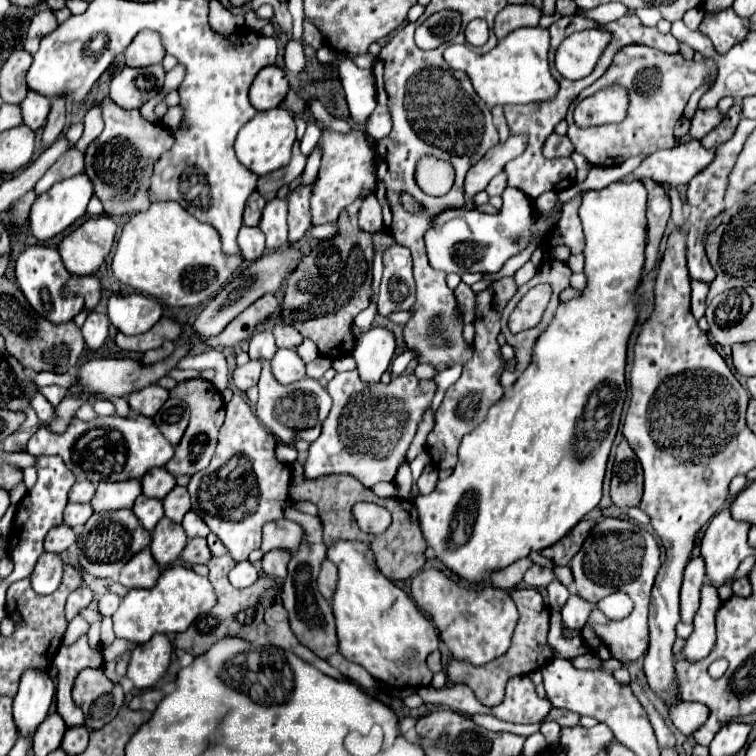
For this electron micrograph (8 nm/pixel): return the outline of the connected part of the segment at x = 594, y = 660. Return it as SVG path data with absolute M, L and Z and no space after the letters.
M588 652L584 656L572 658L572 662L574 662L576 668L600 668L600 658L594 652Z

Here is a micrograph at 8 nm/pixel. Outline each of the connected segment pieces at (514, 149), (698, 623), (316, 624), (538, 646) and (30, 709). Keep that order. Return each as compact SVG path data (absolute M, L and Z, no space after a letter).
M510 136L504 144L496 144L494 148L490 148L484 158L472 166L466 174L464 180L464 194L466 194L466 204L464 208L476 208L474 198L478 192L486 190L488 182L502 172L504 164L512 158L516 158L518 154L522 154L526 148L526 136Z
M712 586L702 588L702 600L700 608L694 618L694 632L686 640L686 648L682 650L682 656L688 660L702 660L706 658L714 644L716 644L716 628L714 628L714 618L716 612L720 610L722 602L716 594L712 594Z
M286 502L284 506L284 516L292 518L294 522L298 522L304 532L306 532L306 540L308 544L300 546L294 552L294 558L288 564L288 576L282 582L282 604L290 614L290 626L294 636L300 640L300 644L308 646L314 654L318 654L320 658L328 660L332 654L338 652L338 636L336 636L336 626L334 626L334 614L332 614L332 606L330 602L320 594L318 586L316 586L316 578L320 572L320 564L326 558L326 546L322 542L322 524L318 518L312 518L308 514L300 514L294 508L294 502Z
M522 588L522 590L512 590L510 596L514 598L518 612L520 612L520 620L518 626L514 630L512 636L512 646L506 654L502 654L500 658L496 658L494 662L486 664L486 666L472 666L466 662L450 662L448 664L448 680L452 684L464 684L466 682L466 672L470 672L470 688L480 694L482 704L486 706L496 706L502 702L504 698L504 686L512 676L524 676L530 674L536 668L542 668L550 658L552 658L552 650L546 646L546 634L548 634L548 622L550 622L550 610L542 598L540 592L536 592L534 588Z
M26 668L20 678L20 690L14 698L14 722L20 734L34 734L46 718L54 698L54 682L46 672Z

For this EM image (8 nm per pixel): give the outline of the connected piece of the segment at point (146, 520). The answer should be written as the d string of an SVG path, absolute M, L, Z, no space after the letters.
M140 494L136 498L136 504L134 504L134 514L138 516L140 524L152 532L152 528L158 524L158 520L164 516L164 508L162 508L162 500L156 500L156 498L148 498L144 494Z

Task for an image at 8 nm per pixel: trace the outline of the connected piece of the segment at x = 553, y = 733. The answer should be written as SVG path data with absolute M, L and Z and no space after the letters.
M544 722L540 728L542 736L546 738L546 742L550 746L558 746L558 738L560 738L560 726L556 722Z

